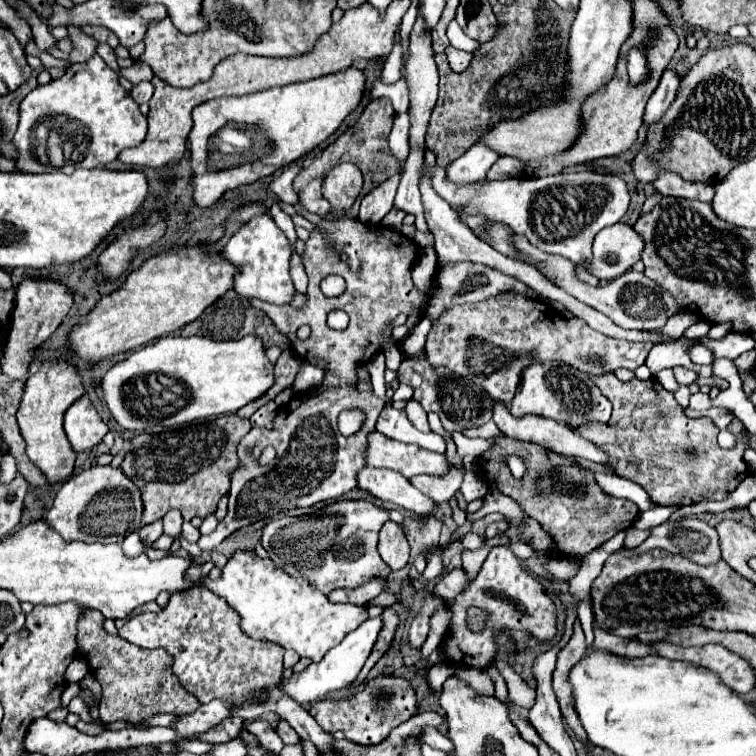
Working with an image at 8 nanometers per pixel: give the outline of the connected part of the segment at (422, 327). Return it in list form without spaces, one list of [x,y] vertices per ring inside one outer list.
[[[424,314],[420,322],[416,324],[416,328],[400,344],[400,352],[404,358],[414,358],[424,352],[424,344],[426,344],[426,336],[428,336],[430,328],[431,322],[428,322],[428,315]]]

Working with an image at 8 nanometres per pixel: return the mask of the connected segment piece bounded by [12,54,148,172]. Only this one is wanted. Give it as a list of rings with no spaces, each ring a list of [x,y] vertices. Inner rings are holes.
[[[94,54],[84,64],[70,64],[62,78],[52,80],[46,86],[36,86],[20,104],[20,124],[14,134],[14,144],[22,150],[18,162],[20,172],[48,172],[50,168],[40,164],[34,154],[34,126],[38,118],[46,118],[50,114],[64,114],[68,118],[80,120],[86,128],[90,128],[90,143],[88,152],[80,162],[75,163],[75,168],[85,169],[102,168],[108,162],[116,160],[116,156],[130,146],[138,146],[146,138],[146,116],[140,112],[138,104],[132,100],[130,92],[126,92],[120,82],[118,74],[106,66],[106,62]],[[24,140],[24,142],[20,142]]]

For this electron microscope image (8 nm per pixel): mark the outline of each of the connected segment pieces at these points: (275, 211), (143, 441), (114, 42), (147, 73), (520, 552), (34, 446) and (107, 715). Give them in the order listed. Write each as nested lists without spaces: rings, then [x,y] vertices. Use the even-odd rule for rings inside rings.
[[[272,202],[272,206],[270,206],[270,216],[276,220],[276,226],[288,236],[288,240],[294,244],[298,238],[296,238],[296,232],[294,232],[294,222],[292,222],[292,218],[280,208],[280,204],[278,202]]]
[[[230,414],[220,416],[214,422],[190,424],[180,430],[134,436],[120,468],[142,492],[144,514],[140,524],[144,526],[160,520],[172,508],[180,510],[186,520],[214,514],[220,498],[230,492],[230,474],[240,468],[236,448],[250,428],[250,420]]]
[[[84,26],[82,32],[88,34],[88,36],[92,36],[96,42],[106,42],[106,44],[110,44],[112,48],[116,48],[116,46],[120,44],[118,38],[116,38],[108,28],[102,28],[102,26]]]
[[[134,62],[130,68],[120,68],[120,74],[130,80],[132,84],[138,84],[142,80],[152,80],[152,68],[144,62]]]
[[[521,541],[510,542],[507,546],[521,560],[536,557],[536,553],[530,548],[530,546]]]
[[[58,360],[58,362],[44,362],[36,374],[32,374],[26,380],[24,398],[18,408],[18,426],[26,440],[26,452],[32,458],[32,462],[42,470],[48,482],[60,482],[68,478],[74,470],[76,454],[64,434],[62,418],[64,412],[70,408],[72,402],[76,402],[84,394],[82,378],[78,374],[78,368],[72,362]]]
[[[84,610],[78,620],[78,644],[82,648],[84,658],[90,664],[92,674],[102,684],[102,702],[98,706],[102,722],[140,722],[154,714],[182,714],[194,712],[200,702],[186,692],[176,676],[170,672],[172,658],[164,650],[144,650],[136,644],[126,642],[120,636],[110,636],[102,628],[104,616],[96,610]]]

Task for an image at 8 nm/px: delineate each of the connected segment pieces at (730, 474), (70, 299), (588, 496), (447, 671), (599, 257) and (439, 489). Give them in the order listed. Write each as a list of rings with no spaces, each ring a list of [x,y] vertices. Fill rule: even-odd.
[[[608,372],[608,376],[598,376],[598,378],[592,376],[592,380],[596,380],[596,384],[604,392],[604,396],[608,396],[608,400],[612,402],[612,406],[614,406],[612,418],[606,424],[588,424],[588,428],[578,428],[578,432],[584,438],[598,444],[600,448],[608,450],[612,466],[616,468],[618,476],[624,476],[624,478],[640,484],[656,504],[660,504],[660,506],[682,504],[684,506],[684,504],[696,504],[700,500],[724,500],[746,478],[746,462],[742,458],[742,454],[746,450],[746,442],[742,440],[746,428],[742,426],[742,422],[738,418],[734,418],[728,424],[728,430],[738,436],[738,444],[732,450],[724,450],[716,442],[718,426],[710,418],[688,420],[682,406],[670,394],[658,396],[656,380],[642,382],[642,380],[634,378],[628,384],[624,384],[612,372]],[[688,452],[694,452],[696,456],[690,458]]]
[[[24,278],[18,284],[14,312],[12,312],[12,330],[8,334],[8,342],[2,354],[2,370],[12,380],[26,380],[28,366],[34,358],[36,348],[50,338],[50,334],[60,326],[64,316],[74,304],[74,292],[68,286],[62,286],[54,280],[38,280],[38,278]]]
[[[508,436],[496,438],[496,444],[482,454],[478,470],[484,472],[486,480],[496,480],[498,490],[502,494],[518,502],[518,506],[526,512],[526,516],[536,518],[542,524],[542,528],[548,534],[552,534],[558,548],[565,554],[561,555],[561,561],[565,562],[550,560],[546,562],[546,569],[559,580],[572,579],[578,573],[585,554],[610,540],[616,532],[630,528],[636,516],[640,514],[634,502],[624,498],[614,498],[602,492],[590,470],[584,470],[578,464],[570,464],[568,458],[556,452],[548,452],[532,442],[512,440]],[[506,454],[516,454],[526,458],[530,470],[522,480],[516,480],[506,468],[504,462]]]
[[[442,660],[435,664],[428,673],[430,689],[434,692],[441,693],[446,678],[452,676],[455,670],[456,666],[447,660]]]
[[[618,222],[596,234],[592,246],[594,256],[590,262],[584,262],[582,268],[600,280],[614,280],[640,260],[642,246],[644,244],[634,228]]]
[[[452,466],[452,472],[442,478],[430,478],[430,476],[414,476],[412,484],[422,490],[424,494],[432,494],[434,500],[438,502],[448,502],[460,488],[462,484],[462,472],[464,468]]]

